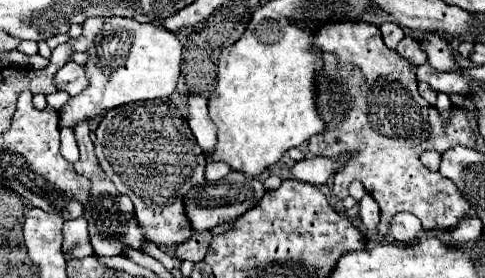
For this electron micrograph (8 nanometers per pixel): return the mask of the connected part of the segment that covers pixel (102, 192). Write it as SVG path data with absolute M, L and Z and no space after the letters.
M79 123L73 131L75 131L75 139L79 143L79 149L81 149L81 157L75 163L75 171L91 181L89 201L85 203L83 217L89 223L89 239L91 239L95 255L123 255L125 249L143 251L143 247L147 243L147 237L139 229L139 223L137 223L137 217L135 217L135 207L127 199L127 195L121 195L115 189L111 179L107 179L107 175L99 167L99 161L97 161L95 151L93 151L93 141L89 137L87 123Z

